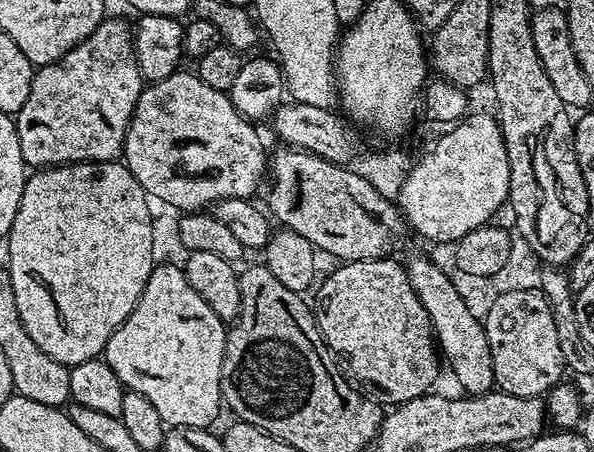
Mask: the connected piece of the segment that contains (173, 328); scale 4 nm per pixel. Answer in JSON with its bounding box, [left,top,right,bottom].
[102,262,225,428]

